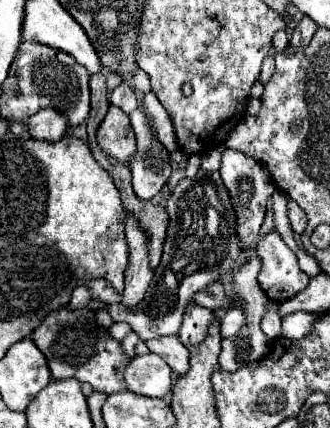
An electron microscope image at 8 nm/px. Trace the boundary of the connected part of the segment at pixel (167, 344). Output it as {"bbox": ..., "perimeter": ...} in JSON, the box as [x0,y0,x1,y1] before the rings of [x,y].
{"bbox":[146,335,190,377],"perimeter":[[[174,335],[172,337],[160,337],[160,339],[146,341],[146,345],[152,353],[160,355],[178,377],[186,375],[186,369],[190,369],[188,349],[180,343],[178,337],[174,337]]]}

